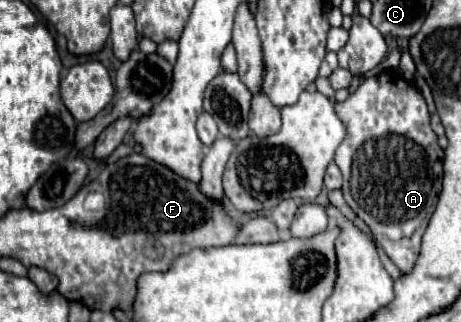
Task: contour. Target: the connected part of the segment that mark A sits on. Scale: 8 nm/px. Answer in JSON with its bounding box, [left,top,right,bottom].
[336,72,444,274]

